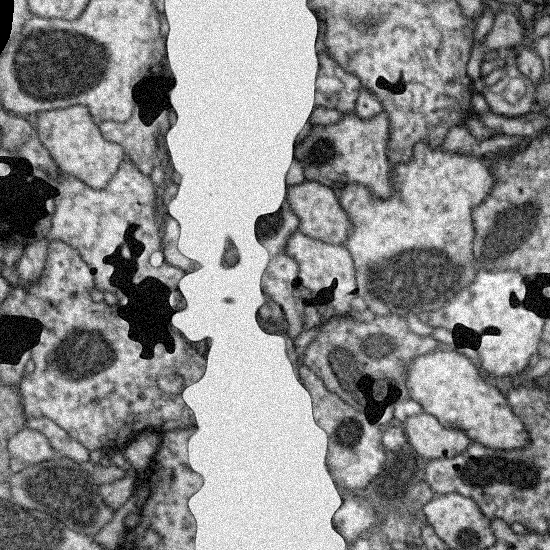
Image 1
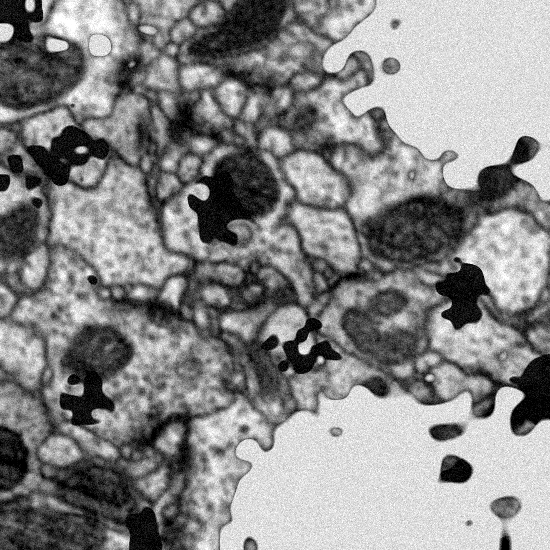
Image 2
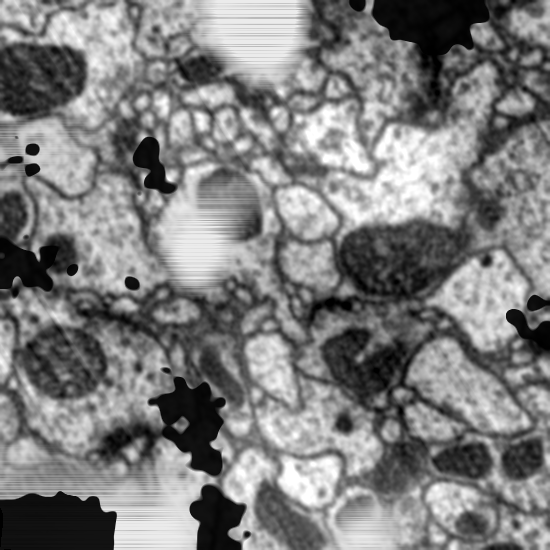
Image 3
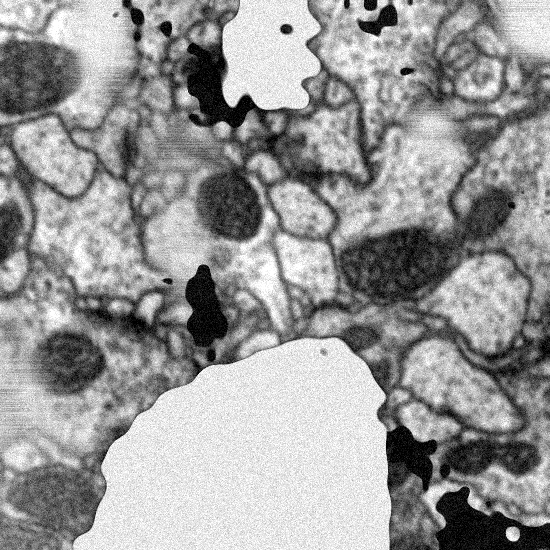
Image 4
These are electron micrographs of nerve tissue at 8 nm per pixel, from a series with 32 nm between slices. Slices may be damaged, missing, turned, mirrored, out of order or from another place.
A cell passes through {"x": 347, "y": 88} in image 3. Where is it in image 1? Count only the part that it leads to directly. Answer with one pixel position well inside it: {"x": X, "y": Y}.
{"x": 368, "y": 106}

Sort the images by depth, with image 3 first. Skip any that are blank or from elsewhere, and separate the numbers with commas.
3, 4, 2, 1

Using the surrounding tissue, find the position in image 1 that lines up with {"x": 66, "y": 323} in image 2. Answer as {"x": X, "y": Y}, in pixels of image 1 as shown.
{"x": 55, "y": 319}

